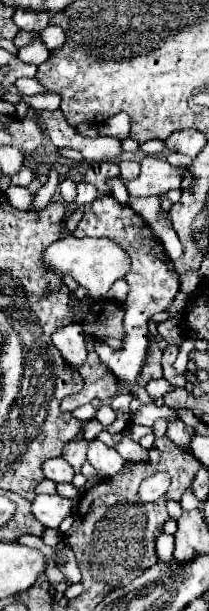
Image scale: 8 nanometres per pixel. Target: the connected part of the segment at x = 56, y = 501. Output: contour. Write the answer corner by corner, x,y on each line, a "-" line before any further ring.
38,495
32,503
34,517
50,529
58,529
58,525
76,511
76,499
64,499
60,495

